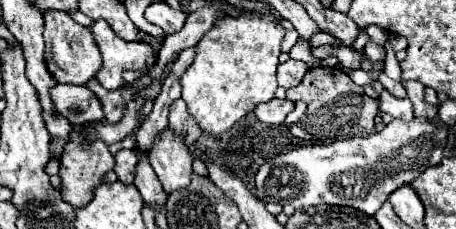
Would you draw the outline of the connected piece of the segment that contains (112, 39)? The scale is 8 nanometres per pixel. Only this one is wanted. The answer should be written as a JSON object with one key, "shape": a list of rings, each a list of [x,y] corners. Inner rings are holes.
{"shape":[[[98,20],[90,26],[98,48],[102,52],[102,68],[96,74],[96,80],[108,88],[116,90],[124,86],[122,72],[134,70],[142,72],[154,64],[154,48],[148,42],[128,42],[116,36],[116,32],[104,22]]]}

